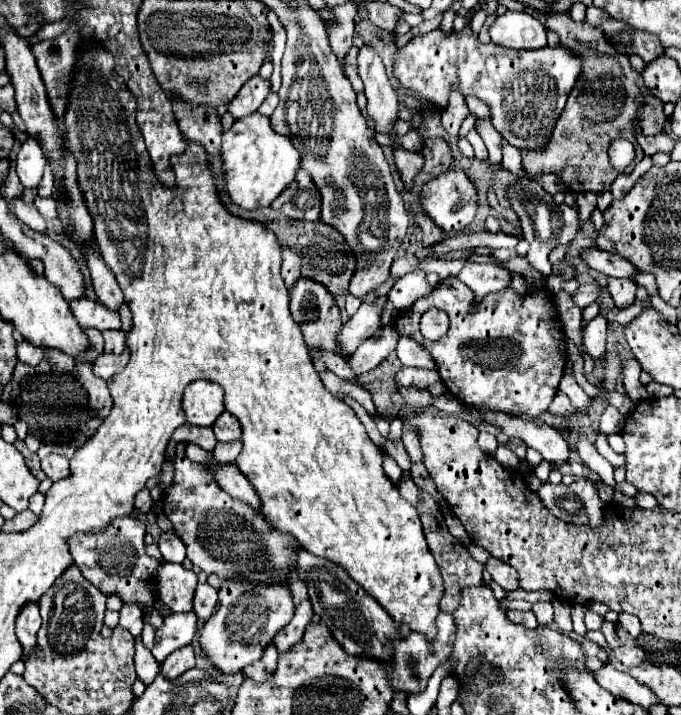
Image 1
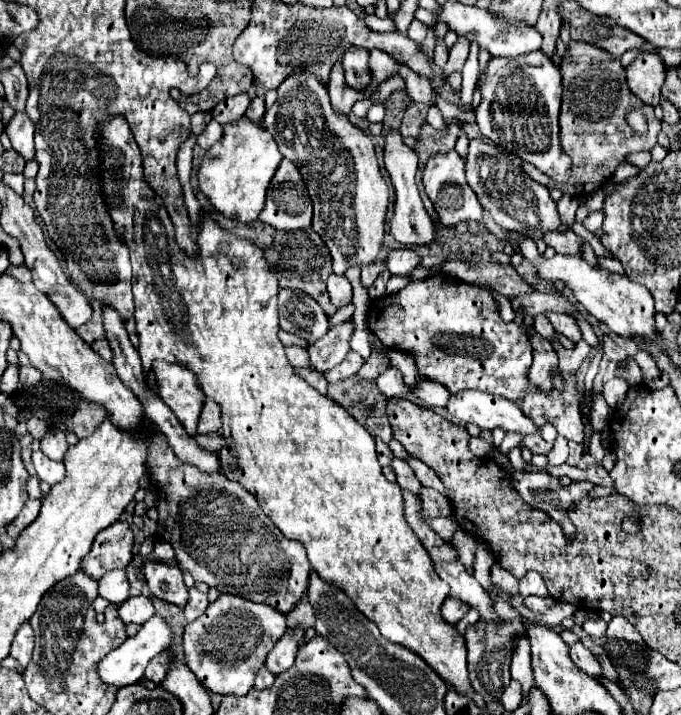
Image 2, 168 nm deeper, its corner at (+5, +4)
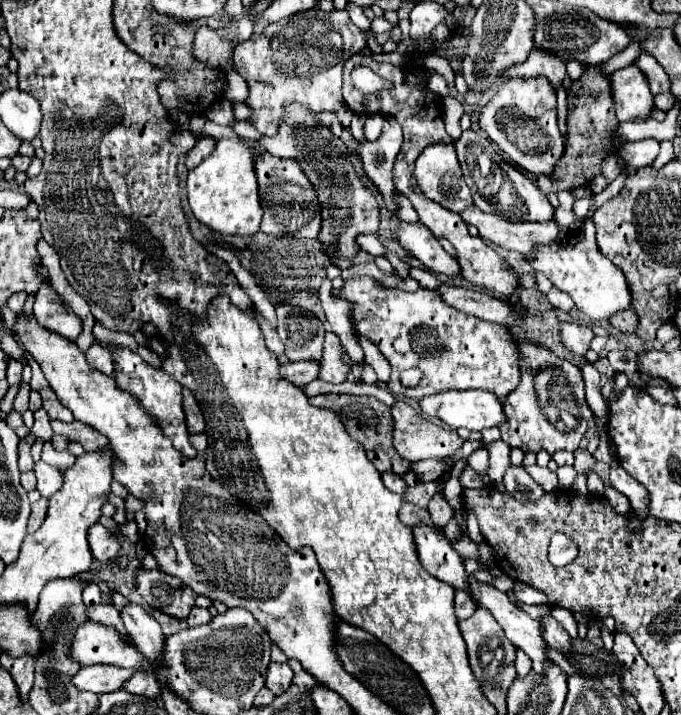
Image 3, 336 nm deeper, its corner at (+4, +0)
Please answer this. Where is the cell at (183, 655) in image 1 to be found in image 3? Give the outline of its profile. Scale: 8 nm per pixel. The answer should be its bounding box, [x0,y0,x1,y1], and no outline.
[124,674,160,696]

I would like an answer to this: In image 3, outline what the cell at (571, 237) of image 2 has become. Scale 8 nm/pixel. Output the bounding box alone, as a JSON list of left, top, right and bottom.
[462,206,558,254]

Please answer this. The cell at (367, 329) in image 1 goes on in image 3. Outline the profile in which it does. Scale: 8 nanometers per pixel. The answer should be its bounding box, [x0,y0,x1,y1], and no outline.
[282,362,320,386]

